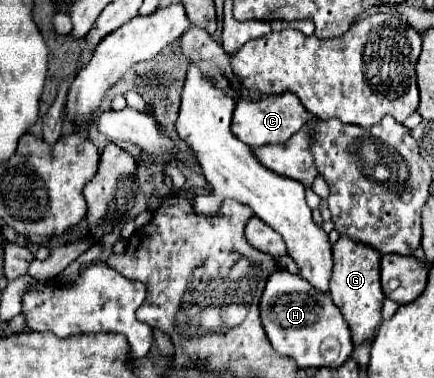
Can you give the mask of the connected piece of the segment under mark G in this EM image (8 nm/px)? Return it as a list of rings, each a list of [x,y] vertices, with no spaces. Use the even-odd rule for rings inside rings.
[[[341,237],[333,245],[333,277],[331,277],[331,289],[333,289],[333,303],[339,307],[343,319],[349,325],[353,345],[359,347],[367,341],[373,341],[383,317],[381,317],[381,305],[383,305],[383,291],[379,283],[379,259],[381,253],[373,251],[371,247],[365,247],[361,243],[355,243],[347,237]]]

